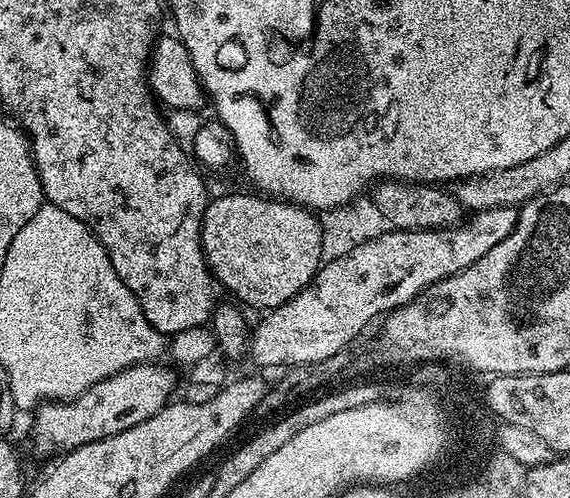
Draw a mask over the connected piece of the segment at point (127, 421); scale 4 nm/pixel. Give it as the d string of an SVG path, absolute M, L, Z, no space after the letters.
M142 362L139 366L129 366L126 370L115 372L115 376L107 376L107 380L87 388L87 392L78 398L42 401L32 415L33 430L37 433L42 452L68 452L83 444L115 436L155 416L169 405L174 397L173 385L177 382L176 376L161 365L157 362Z

